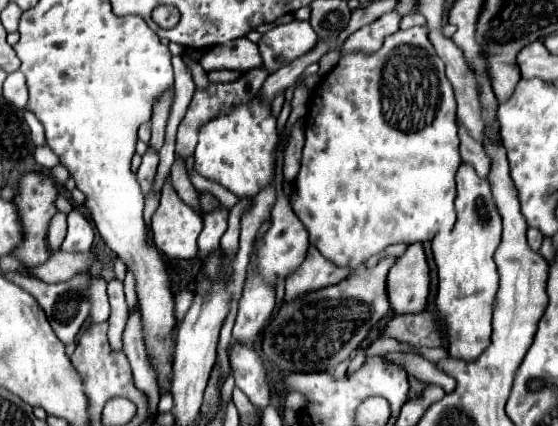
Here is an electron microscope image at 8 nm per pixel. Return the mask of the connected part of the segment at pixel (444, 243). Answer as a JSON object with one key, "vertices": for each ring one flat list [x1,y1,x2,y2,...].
{"vertices":[[462,163,456,173,458,221,448,235,432,239,432,253,438,267,436,307,444,317,448,353,454,359,472,361,488,345,492,335,492,303,498,291,494,251,502,235,502,219,494,205,490,183,476,175,474,167]]}

